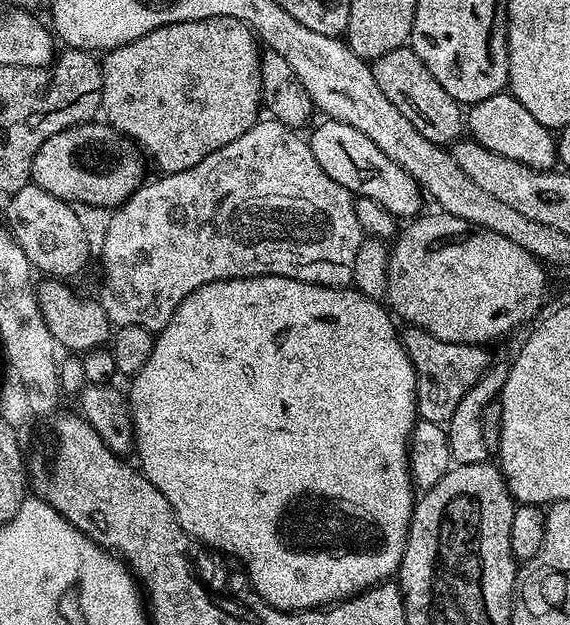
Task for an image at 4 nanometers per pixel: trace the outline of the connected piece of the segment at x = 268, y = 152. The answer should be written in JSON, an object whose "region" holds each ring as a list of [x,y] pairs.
{"region":[[[256,120],[253,128],[245,132],[245,136],[237,136],[233,144],[225,144],[225,148],[217,148],[201,164],[193,164],[193,168],[185,168],[185,172],[163,174],[156,182],[144,181],[130,194],[121,205],[114,207],[111,219],[107,222],[107,231],[103,234],[103,291],[97,294],[97,300],[105,308],[105,316],[109,316],[112,327],[140,325],[152,332],[166,328],[173,312],[197,288],[210,282],[226,278],[256,278],[272,274],[285,276],[302,282],[312,282],[318,286],[338,286],[347,288],[352,285],[353,260],[357,260],[357,248],[363,243],[364,233],[361,224],[357,224],[355,198],[333,176],[325,173],[325,168],[317,164],[317,156],[313,156],[310,141],[303,138],[284,122],[274,120]]]}

